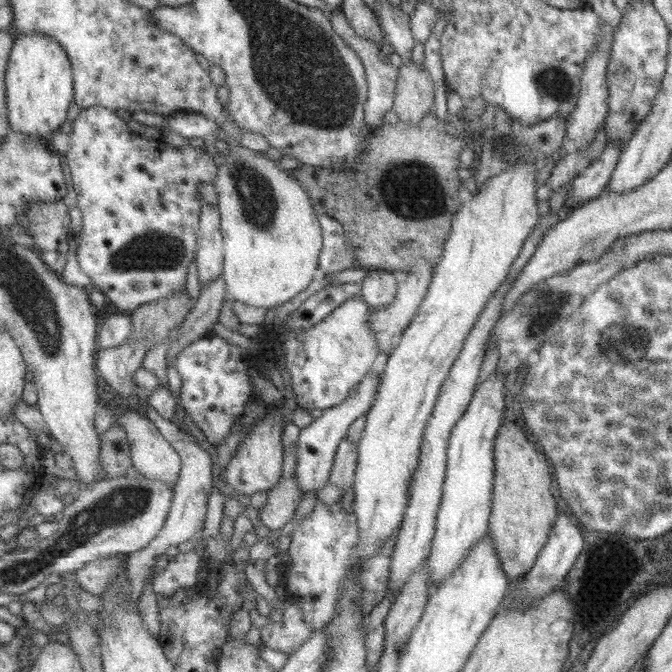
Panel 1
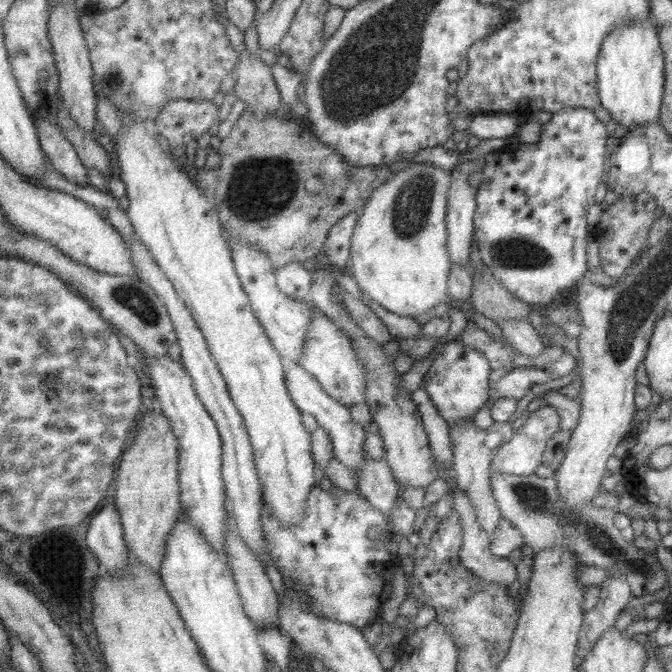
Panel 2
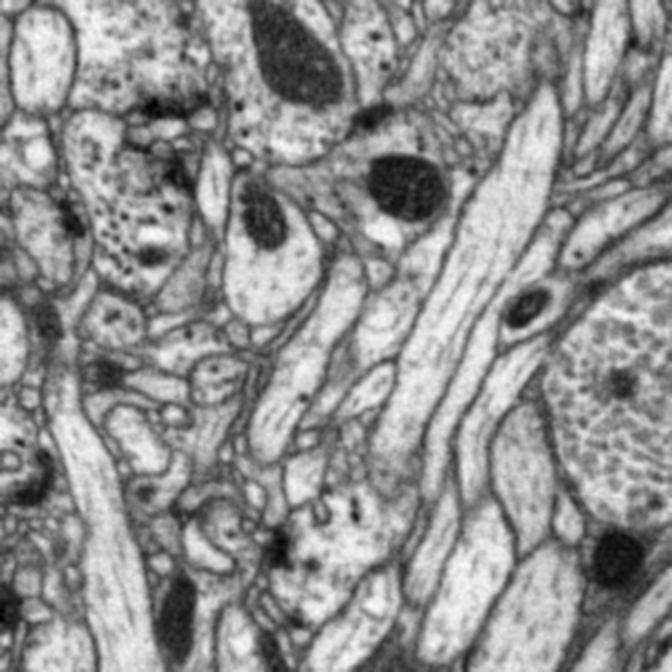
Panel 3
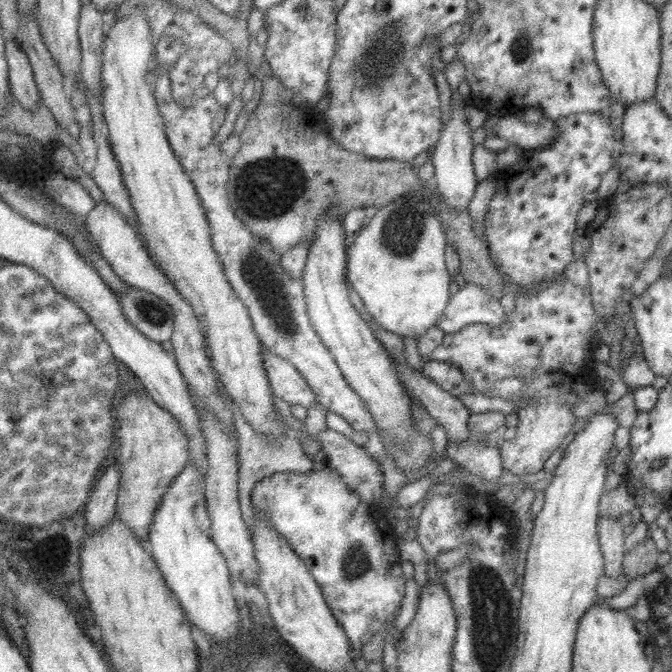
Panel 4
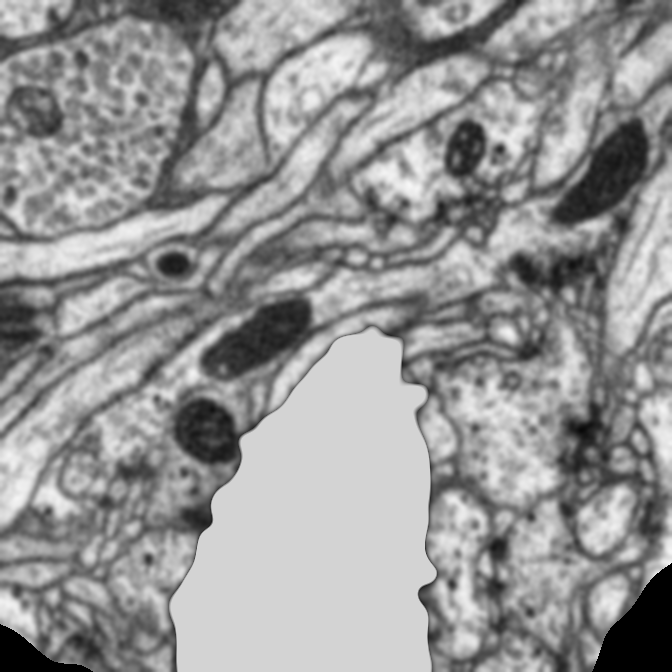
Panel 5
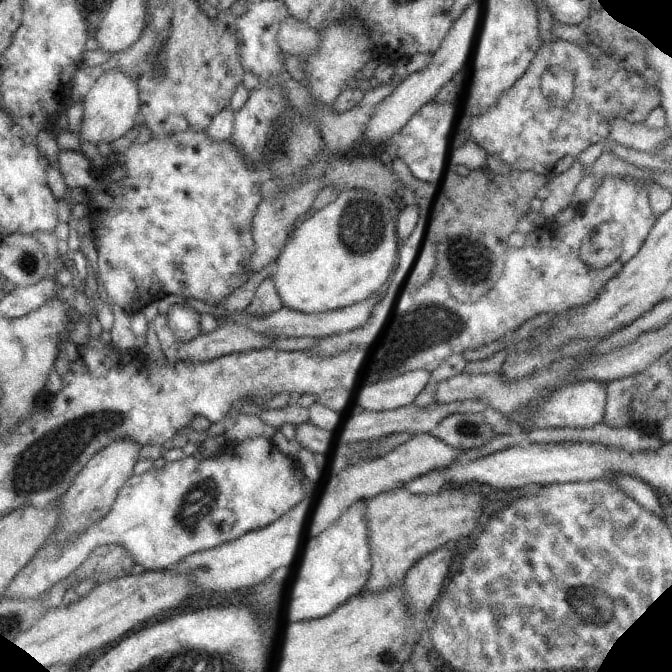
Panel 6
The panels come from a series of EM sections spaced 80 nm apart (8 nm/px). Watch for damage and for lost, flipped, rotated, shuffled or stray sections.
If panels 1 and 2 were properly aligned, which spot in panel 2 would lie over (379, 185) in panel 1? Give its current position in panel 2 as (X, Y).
(292, 185)

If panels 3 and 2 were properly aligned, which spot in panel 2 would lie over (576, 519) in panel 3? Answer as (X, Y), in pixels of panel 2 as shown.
(95, 519)

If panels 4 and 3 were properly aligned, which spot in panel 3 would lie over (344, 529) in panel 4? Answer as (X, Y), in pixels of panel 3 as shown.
(327, 529)

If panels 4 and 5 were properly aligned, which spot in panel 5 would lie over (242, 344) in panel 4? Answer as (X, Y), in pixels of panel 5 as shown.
(260, 282)

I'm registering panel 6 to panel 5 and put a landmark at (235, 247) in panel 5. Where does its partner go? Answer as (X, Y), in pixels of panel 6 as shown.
(405, 435)

